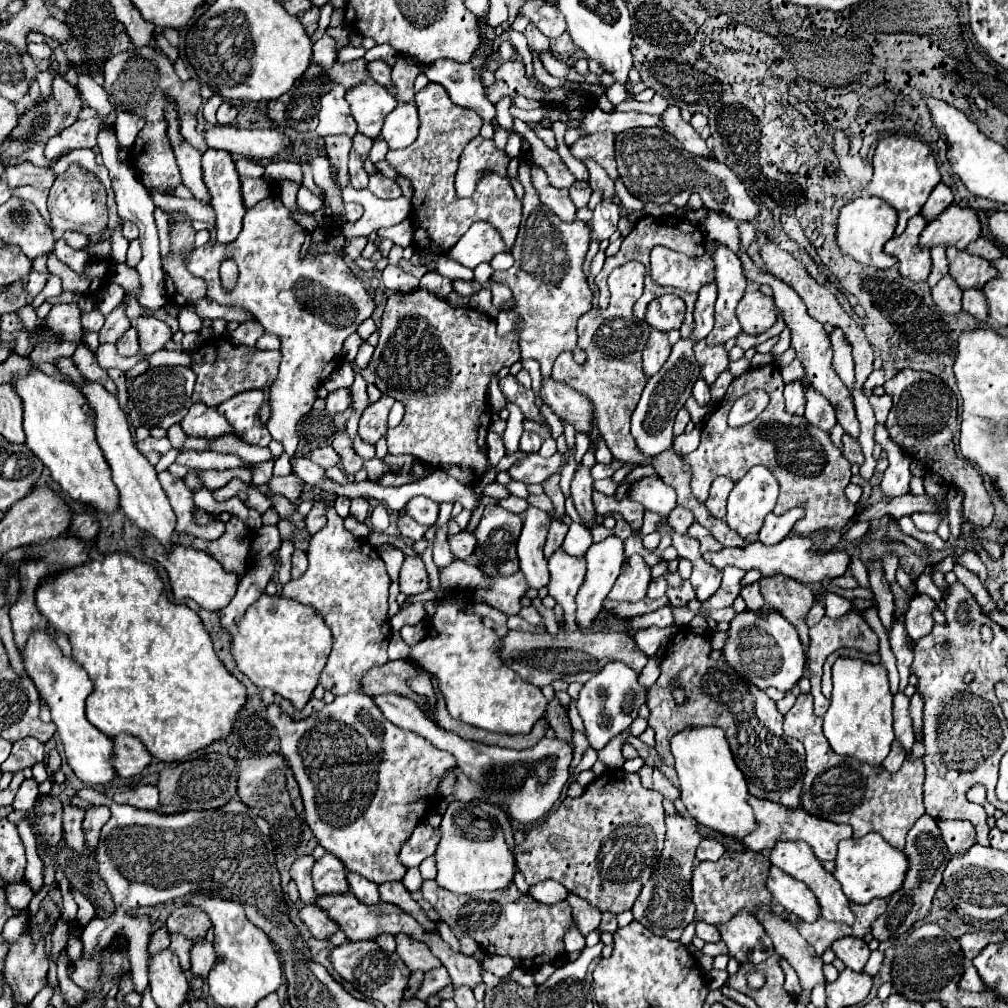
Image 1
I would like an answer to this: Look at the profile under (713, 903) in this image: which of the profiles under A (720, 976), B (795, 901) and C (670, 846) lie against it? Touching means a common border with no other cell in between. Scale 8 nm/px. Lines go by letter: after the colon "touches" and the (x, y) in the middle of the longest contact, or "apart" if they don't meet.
A: apart
B: touches (766, 885)
C: touches (691, 891)

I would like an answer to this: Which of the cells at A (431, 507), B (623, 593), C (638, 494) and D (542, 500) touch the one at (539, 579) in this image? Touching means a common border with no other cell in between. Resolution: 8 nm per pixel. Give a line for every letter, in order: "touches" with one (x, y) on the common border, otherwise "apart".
A: apart
B: apart
C: apart
D: touches (539, 508)

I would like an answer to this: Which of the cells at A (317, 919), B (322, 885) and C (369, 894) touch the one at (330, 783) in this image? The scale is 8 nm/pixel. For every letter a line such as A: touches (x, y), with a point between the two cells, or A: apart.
A: apart
B: touches (337, 859)
C: touches (363, 876)

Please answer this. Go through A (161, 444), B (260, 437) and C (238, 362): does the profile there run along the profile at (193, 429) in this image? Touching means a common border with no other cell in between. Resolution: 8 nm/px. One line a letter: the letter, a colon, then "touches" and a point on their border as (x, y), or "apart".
A: apart
B: touches (226, 418)
C: touches (205, 404)

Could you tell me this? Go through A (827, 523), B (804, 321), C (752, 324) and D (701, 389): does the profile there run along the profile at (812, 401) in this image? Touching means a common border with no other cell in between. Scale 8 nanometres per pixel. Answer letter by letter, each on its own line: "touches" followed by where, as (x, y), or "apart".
A: touches (815, 425)
B: touches (826, 398)
C: apart
D: apart

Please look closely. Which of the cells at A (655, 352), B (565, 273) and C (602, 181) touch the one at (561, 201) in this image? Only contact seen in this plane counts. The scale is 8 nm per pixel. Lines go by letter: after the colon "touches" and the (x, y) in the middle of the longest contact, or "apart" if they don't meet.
A: apart
B: touches (548, 207)
C: apart

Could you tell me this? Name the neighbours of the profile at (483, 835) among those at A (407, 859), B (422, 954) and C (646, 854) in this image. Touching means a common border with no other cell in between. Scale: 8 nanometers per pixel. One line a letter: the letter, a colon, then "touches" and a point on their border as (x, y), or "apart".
A: touches (438, 841)
B: apart
C: touches (515, 859)

